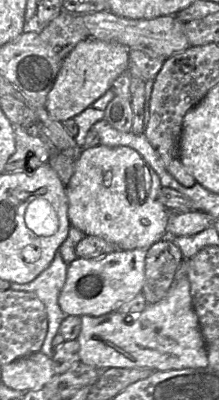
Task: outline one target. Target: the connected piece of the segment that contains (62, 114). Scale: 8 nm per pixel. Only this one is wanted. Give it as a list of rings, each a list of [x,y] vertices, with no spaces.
[[[93,38],[79,42],[63,59],[54,85],[48,93],[45,109],[60,122],[74,118],[111,89],[115,79],[128,71],[128,67],[127,47]]]

